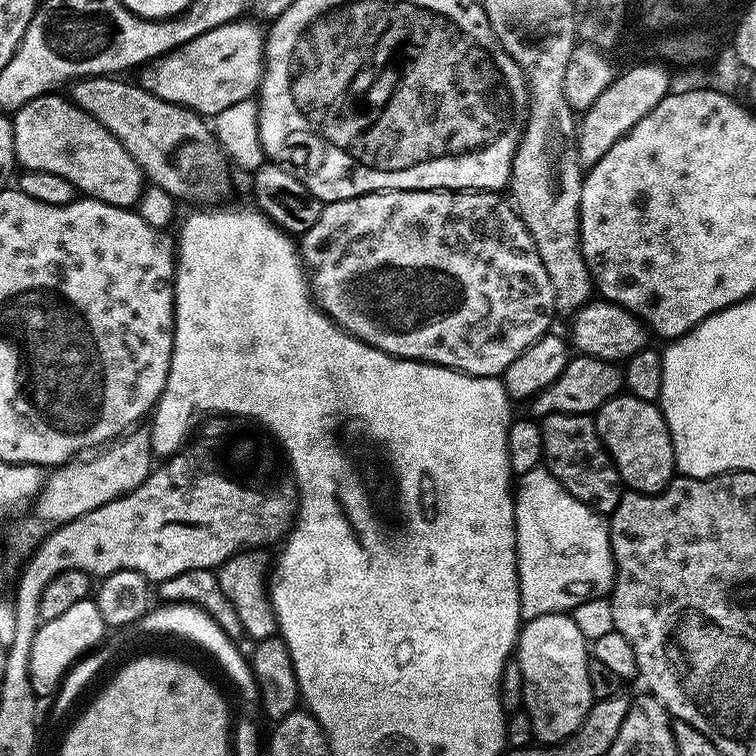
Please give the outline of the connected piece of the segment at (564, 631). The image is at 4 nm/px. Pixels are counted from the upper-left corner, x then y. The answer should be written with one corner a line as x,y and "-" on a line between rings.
555,612
554,614
542,614
538,618
527,621
520,629
520,635
516,637
514,659
522,666
522,678
524,679
524,698
526,712
532,719
532,728
536,731
536,740
541,744
557,744
565,740
578,726
584,724
586,714
593,706
592,691
588,681
588,662
590,659
590,644
585,640
582,631
572,620
567,612

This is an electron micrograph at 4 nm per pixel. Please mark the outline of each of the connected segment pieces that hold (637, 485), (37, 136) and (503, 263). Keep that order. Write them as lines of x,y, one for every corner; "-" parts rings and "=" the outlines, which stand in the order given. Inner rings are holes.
619,394
597,409
594,419
604,449
631,491
660,492
677,475
674,446
659,403
=
60,94
39,96
30,102
26,102
11,117
14,130
14,154
17,165
24,170
50,170
50,174
59,174
67,178
74,185
77,193
93,200
101,200
110,206
135,209
140,203
140,196
146,187
144,171
136,165
134,158
126,154
122,142
106,130
106,126
98,123
93,116
86,114
71,99
64,100
=
414,190
413,192
371,192
370,194
362,194
358,198
346,198
338,202
324,204
324,209
318,218
318,222
314,222
314,226
310,226
310,230
303,233
298,240
300,259
312,290
313,300
343,332
348,332
354,338
358,338
386,354
398,356
401,360
421,360
423,364
437,364
443,368
454,368
456,371
464,372
468,376
503,377
506,366
510,366
510,362
514,362
514,358
518,358
518,354
522,354
522,350
526,350
531,344
538,342
538,338
549,335
551,328
548,327
551,326
552,320
554,321
556,310
554,306
554,287
551,286
550,276
546,272
546,267
543,266
542,258
539,257
534,238
531,237
526,226
520,220
520,215
516,208
507,199
504,201
502,197
503,195
494,192
445,192
443,190
431,192
430,190

